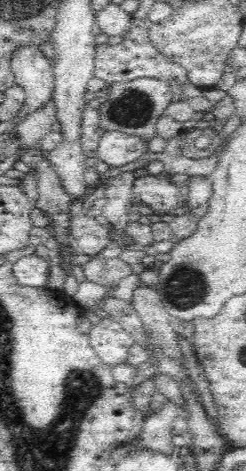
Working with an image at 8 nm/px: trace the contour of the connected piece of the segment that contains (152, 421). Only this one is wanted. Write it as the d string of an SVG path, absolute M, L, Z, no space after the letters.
M167 401L160 410L147 417L142 429L142 443L135 444L151 449L159 454L173 454L172 426L174 420L182 415L179 406L173 401Z

